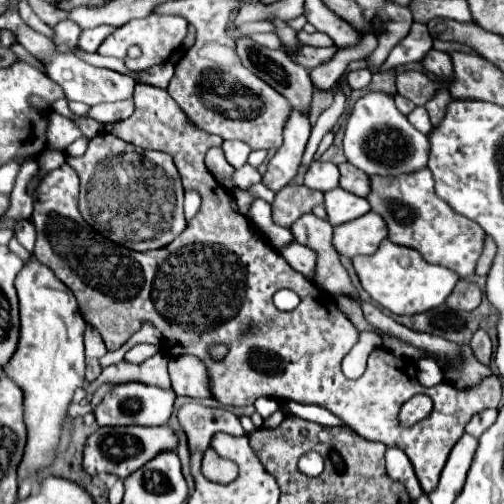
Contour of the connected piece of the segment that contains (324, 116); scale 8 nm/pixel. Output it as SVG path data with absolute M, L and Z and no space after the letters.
M339 79L339 81L335 83L335 91L333 91L335 101L331 103L329 109L325 109L325 111L321 113L319 121L315 123L315 127L313 127L313 131L311 131L307 149L305 149L302 157L302 165L309 166L311 164L313 155L315 155L315 151L317 151L317 147L319 147L323 135L325 135L329 129L333 129L333 125L337 123L337 119L343 115L343 111L345 111L345 101L341 101L341 99L345 99L345 97L341 97L341 87L343 87L343 81Z

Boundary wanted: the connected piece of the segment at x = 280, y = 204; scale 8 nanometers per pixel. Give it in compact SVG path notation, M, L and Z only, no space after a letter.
M305 185L283 187L273 201L273 221L277 225L293 225L301 215L311 213L313 207L323 205L323 193Z

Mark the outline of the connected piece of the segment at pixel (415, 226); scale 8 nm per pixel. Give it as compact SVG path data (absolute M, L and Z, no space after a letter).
M429 169L403 177L371 177L371 197L367 197L367 201L371 203L371 209L387 221L389 239L393 243L417 249L425 261L439 263L459 277L469 279L475 273L485 231L437 197Z

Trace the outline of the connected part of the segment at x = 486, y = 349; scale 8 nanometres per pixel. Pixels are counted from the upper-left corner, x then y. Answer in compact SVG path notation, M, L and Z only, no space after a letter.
M479 329L479 331L473 335L473 339L471 339L469 345L471 345L475 357L477 357L481 363L489 365L491 355L493 355L493 349L491 349L491 339L489 339L489 335L487 335L483 329Z

